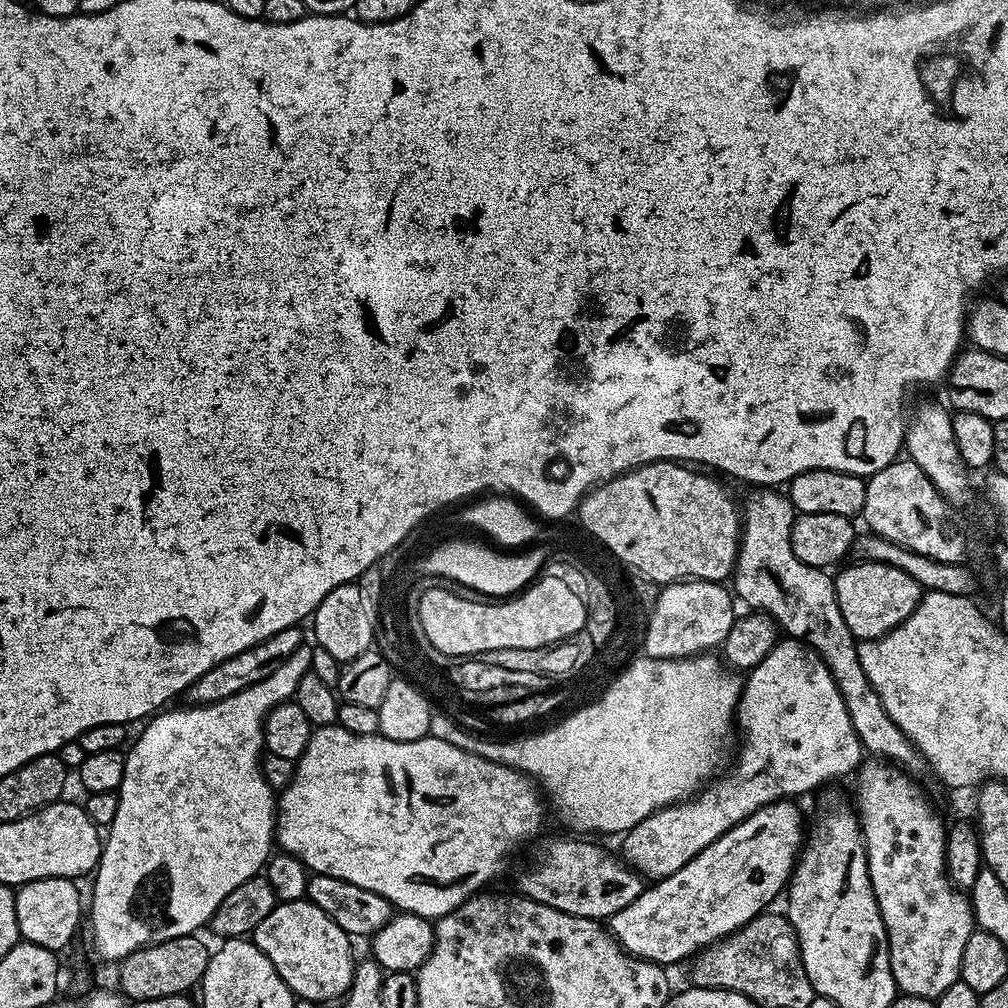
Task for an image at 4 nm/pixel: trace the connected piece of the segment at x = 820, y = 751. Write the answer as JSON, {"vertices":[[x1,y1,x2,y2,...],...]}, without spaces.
{"vertices":[[781,639,747,676,742,684,740,702,736,705,734,717,735,723,744,727,744,745,736,756,732,773,721,780,713,779,695,794,675,804,658,809,654,814,642,818,642,822,635,824,630,831,623,833,624,863,649,881,655,882,674,874,674,870,682,870,686,862,706,850,710,842,722,838,726,830,754,814,754,810,775,800,801,798,827,780,836,780,839,776,851,777,862,763,865,751,854,730,854,722,850,722,846,702,826,662,811,646,800,640]]}

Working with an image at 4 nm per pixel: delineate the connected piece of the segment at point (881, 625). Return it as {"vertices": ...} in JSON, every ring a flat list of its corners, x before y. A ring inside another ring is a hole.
{"vertices":[[852,562,844,567,834,576,838,607,842,609,842,618,846,618,846,626,850,626,857,641,877,640,879,636,887,636,902,621,910,618,910,614,914,614,920,605,922,589,918,582,914,582,914,578,910,578,910,574,889,564]]}

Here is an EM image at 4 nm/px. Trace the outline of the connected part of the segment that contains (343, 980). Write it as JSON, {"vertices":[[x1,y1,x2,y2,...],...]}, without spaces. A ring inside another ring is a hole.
{"vertices":[[307,898,294,902,277,903,276,908,270,910,270,914,266,914,266,918,262,918,262,922,258,922,256,929,250,933,250,939,253,944,258,946,258,950,262,950,266,954,266,958,270,958,274,970,278,970,282,982,286,982,293,997,317,1002,323,1002,323,1000,336,1002,352,985,352,975,357,966,357,961,352,960,353,937,345,934,342,926,338,926,338,922,334,922,334,918,330,918,322,910,318,910,318,906,314,906]]}

